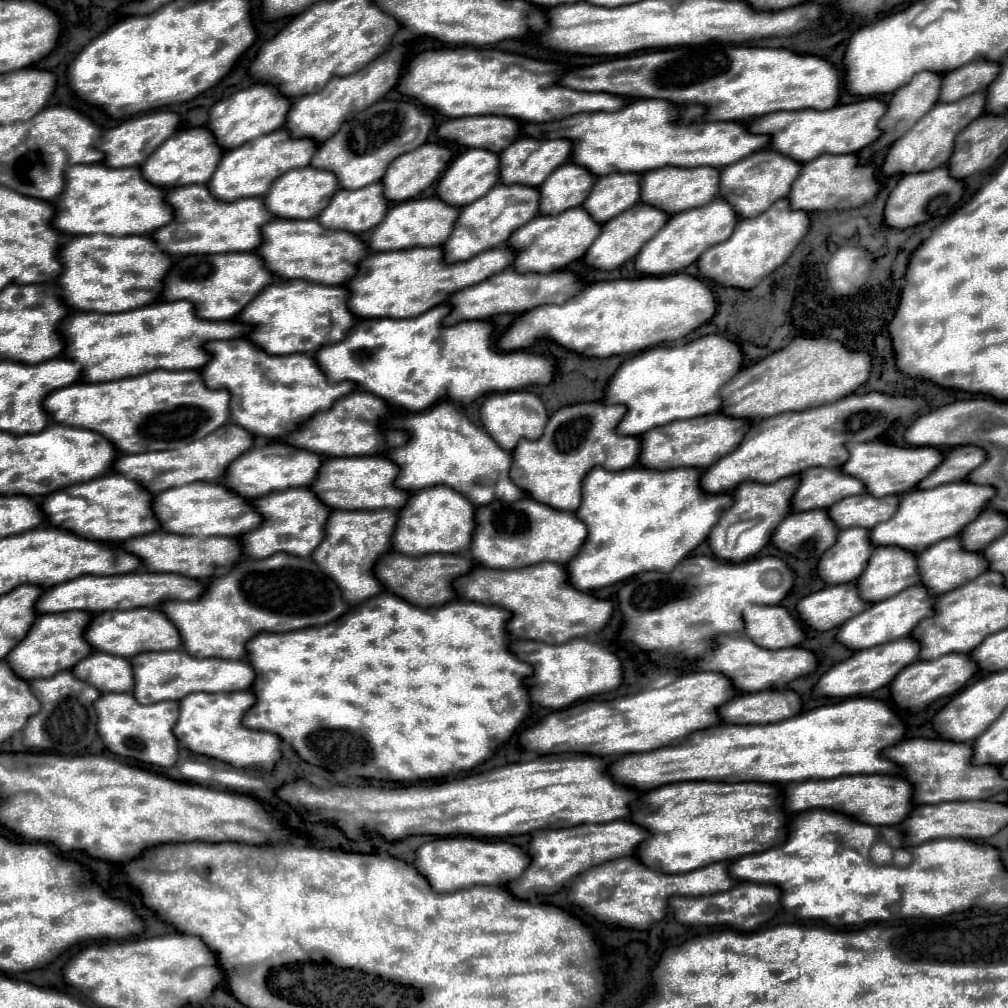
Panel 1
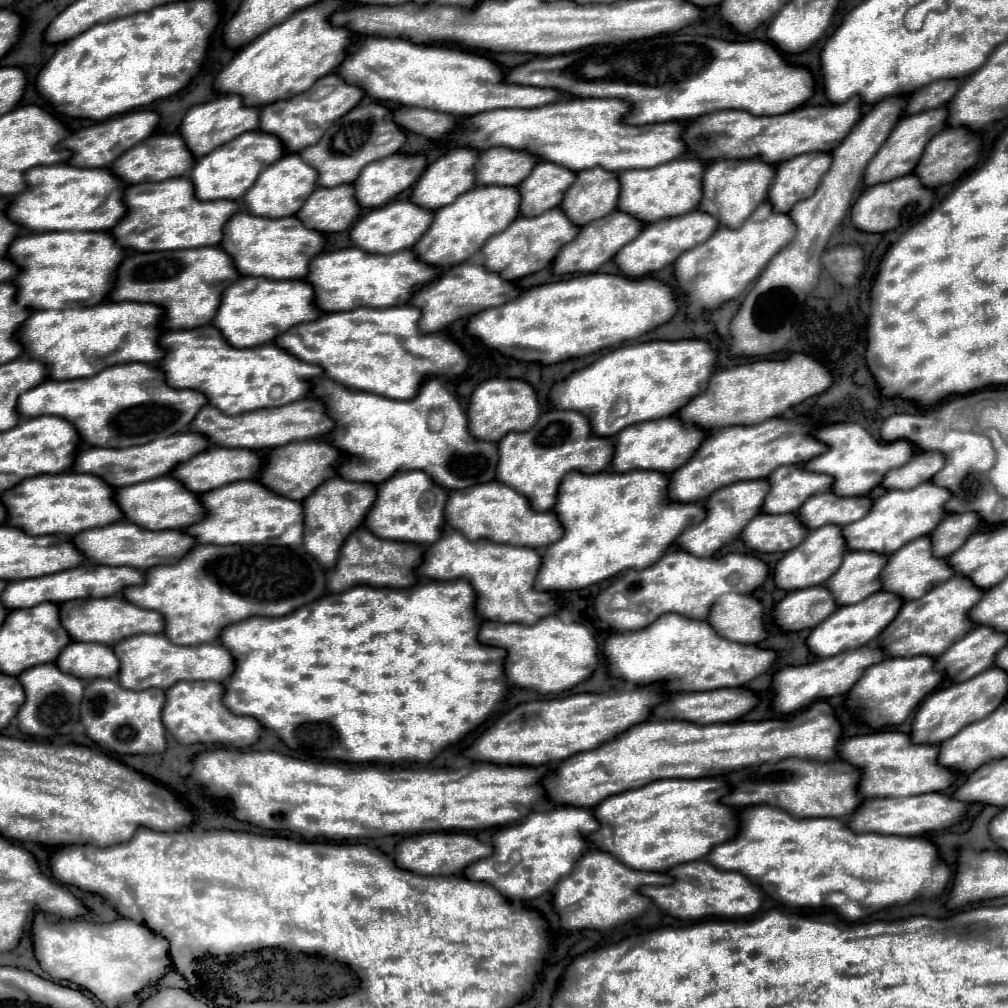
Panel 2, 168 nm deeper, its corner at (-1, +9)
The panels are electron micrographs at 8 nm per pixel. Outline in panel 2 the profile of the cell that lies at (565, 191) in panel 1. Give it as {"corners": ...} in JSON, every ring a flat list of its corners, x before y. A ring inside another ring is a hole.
{"corners":[[538,161,532,173,518,185,520,191,520,215,538,217,548,209,558,207,562,191,574,183,574,173,554,163]]}

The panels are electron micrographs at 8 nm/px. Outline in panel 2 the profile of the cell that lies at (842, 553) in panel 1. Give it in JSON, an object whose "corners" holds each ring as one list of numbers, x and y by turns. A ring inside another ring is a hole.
{"corners":[[818,527,818,531,808,533,808,541,804,539,798,547,790,549,774,567,774,583,778,589,784,591,796,591,806,589,814,585,822,585,842,563,842,557,846,553,844,537,840,533,840,527]]}

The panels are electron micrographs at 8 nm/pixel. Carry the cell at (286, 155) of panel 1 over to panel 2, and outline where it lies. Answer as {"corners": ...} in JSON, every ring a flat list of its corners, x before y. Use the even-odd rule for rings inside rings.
{"corners":[[248,131,232,139,230,143,224,143,222,147,216,147,210,155,204,155,198,159,190,171,190,179,194,185,194,195,200,201,236,201,242,199,242,195,254,185,254,179,258,177,258,171,264,171,270,163,278,161,284,155,282,143,274,135,262,135,260,131]]}

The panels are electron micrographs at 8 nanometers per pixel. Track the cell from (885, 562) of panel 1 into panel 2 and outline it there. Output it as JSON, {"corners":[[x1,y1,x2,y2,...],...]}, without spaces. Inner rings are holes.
{"corners":[[850,551,844,555,838,571,824,583,836,605,854,605,880,589,880,571,886,565,884,555]]}

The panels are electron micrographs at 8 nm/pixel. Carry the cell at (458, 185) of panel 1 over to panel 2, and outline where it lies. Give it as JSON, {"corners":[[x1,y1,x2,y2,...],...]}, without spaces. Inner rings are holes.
{"corners":[[464,147,450,149,448,153,444,153,442,157,438,157,434,163,430,163,426,167,426,171,420,175,420,179,412,187,410,201,422,209,428,209,428,211,436,211,438,207,446,207,446,203,452,203,458,195,470,191,476,185,474,183,476,159,478,159,478,151,470,151]]}

